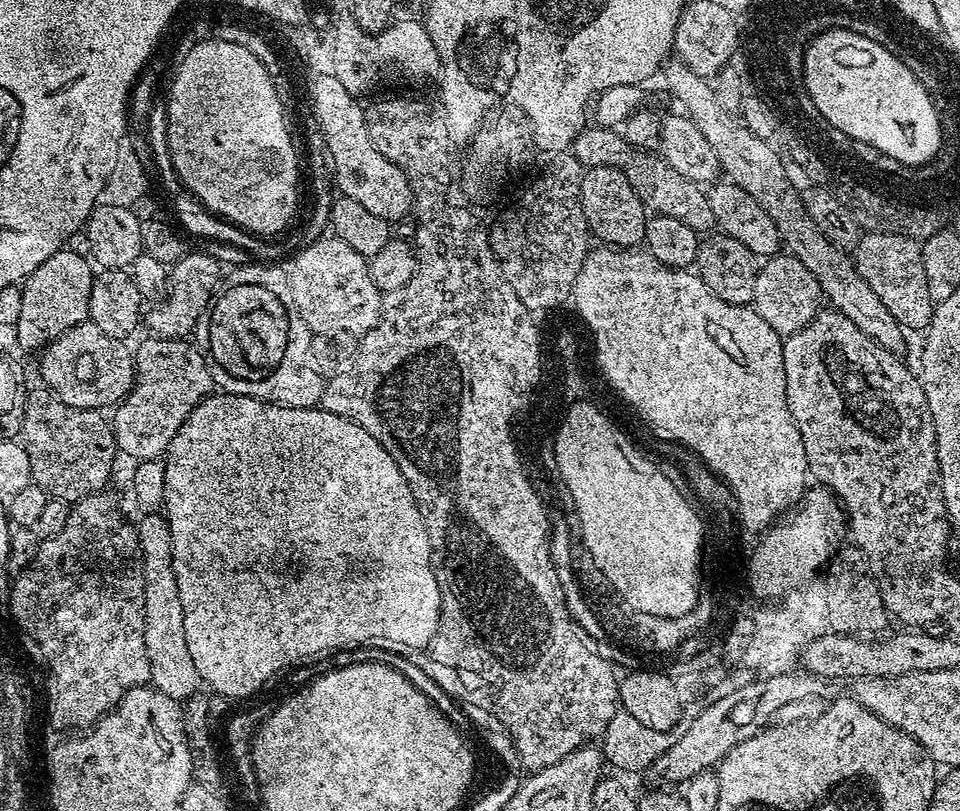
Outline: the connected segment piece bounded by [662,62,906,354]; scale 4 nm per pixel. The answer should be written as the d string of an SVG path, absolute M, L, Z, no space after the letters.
M669 63L663 69L664 84L668 87L669 94L684 107L681 109L696 123L698 130L702 130L706 142L710 142L711 148L718 154L721 173L731 183L746 190L746 194L754 197L762 206L762 210L770 214L780 235L783 251L802 262L806 270L814 274L823 299L827 303L829 300L832 303L829 305L835 311L850 318L850 322L854 322L854 326L858 326L858 330L862 330L866 338L870 338L886 351L903 353L905 329L900 327L894 314L890 314L890 310L882 306L878 294L874 294L874 290L866 286L866 278L858 274L851 255L832 244L825 236L825 231L812 220L808 213L809 207L788 181L786 164L777 163L777 155L774 154L771 143L763 136L750 131L733 113L722 110L715 87L709 84L705 77L694 74L694 70L690 70L687 63L675 63Z

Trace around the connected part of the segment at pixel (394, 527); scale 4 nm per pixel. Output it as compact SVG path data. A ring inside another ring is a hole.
M231 394L205 396L186 422L182 422L163 457L166 486L162 512L170 526L172 565L178 582L178 598L182 598L186 646L190 650L190 658L194 658L194 666L198 666L201 681L207 687L209 684L218 695L233 696L236 700L252 696L291 664L308 660L331 648L344 648L347 644L385 640L388 643L385 645L401 649L427 649L431 645L440 625L441 585L437 569L436 572L432 569L432 536L420 513L420 504L412 493L413 485L406 472L404 476L400 469L401 461L395 455L392 457L383 443L385 441L379 435L366 431L361 424L326 412L320 406L283 408L280 404L267 404L265 400Z

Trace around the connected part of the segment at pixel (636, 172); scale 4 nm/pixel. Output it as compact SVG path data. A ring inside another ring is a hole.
M615 127L581 128L578 135L572 139L570 150L585 170L599 168L603 162L609 168L617 168L624 172L630 186L634 186L634 194L638 194L649 213L666 218L678 218L678 222L686 222L686 226L690 226L697 234L711 233L717 227L714 210L710 210L708 192L701 185L690 182L690 178L682 178L682 174L675 172L663 156L651 154L646 150L637 150L633 144L628 144Z

